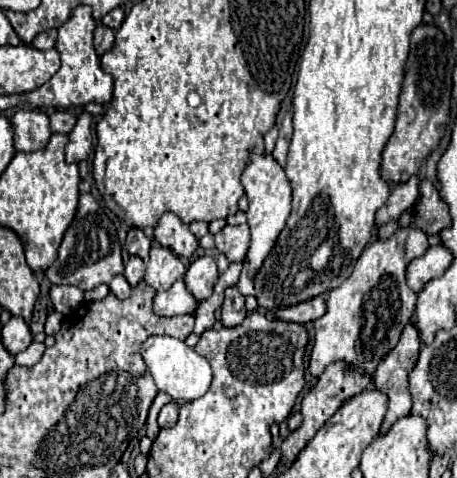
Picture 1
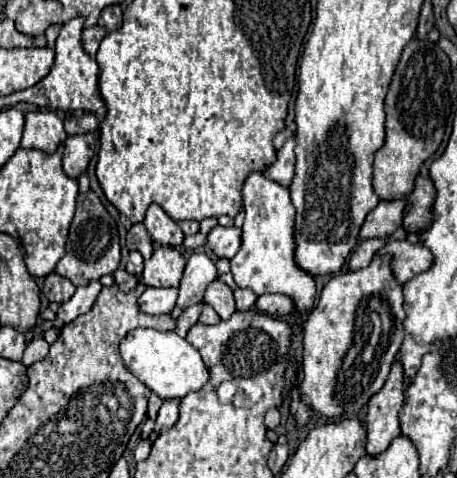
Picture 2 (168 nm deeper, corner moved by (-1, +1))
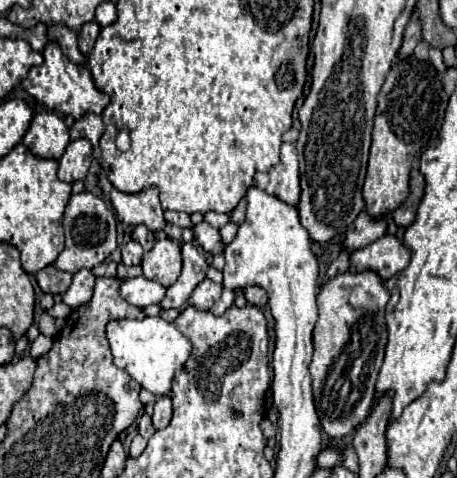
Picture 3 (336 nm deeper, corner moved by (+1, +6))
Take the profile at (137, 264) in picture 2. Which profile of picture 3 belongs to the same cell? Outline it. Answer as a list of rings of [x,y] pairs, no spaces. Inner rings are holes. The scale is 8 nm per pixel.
[[[130,240],[124,248],[122,248],[122,262],[126,266],[136,266],[142,262],[142,246],[134,240]]]

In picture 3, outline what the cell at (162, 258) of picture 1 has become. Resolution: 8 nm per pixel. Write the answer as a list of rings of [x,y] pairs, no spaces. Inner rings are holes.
[[[160,236],[150,252],[144,254],[142,270],[148,280],[160,282],[162,286],[172,286],[180,276],[182,256],[178,242],[170,240],[168,236]]]

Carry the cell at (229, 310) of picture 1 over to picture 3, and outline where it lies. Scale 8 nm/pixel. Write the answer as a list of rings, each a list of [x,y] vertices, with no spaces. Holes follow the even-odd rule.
[[[204,280],[202,284],[198,284],[198,288],[192,292],[188,304],[192,304],[194,308],[200,308],[200,310],[210,310],[212,304],[220,298],[222,294],[222,286],[212,282],[212,280]]]

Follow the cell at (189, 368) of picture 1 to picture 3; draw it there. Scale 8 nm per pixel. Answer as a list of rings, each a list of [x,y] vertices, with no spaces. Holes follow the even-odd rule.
[[[146,316],[144,320],[114,320],[108,324],[106,334],[114,364],[156,396],[170,394],[174,372],[184,366],[192,352],[190,340],[174,324],[166,322],[160,316]]]

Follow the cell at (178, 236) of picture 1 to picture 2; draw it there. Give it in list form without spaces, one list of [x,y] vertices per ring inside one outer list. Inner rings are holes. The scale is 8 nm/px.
[[[152,203],[146,211],[146,217],[144,217],[144,225],[150,233],[150,237],[160,243],[160,245],[170,245],[170,247],[178,247],[182,245],[182,237],[184,233],[180,231],[180,227],[176,225],[174,219],[170,219],[160,205]]]

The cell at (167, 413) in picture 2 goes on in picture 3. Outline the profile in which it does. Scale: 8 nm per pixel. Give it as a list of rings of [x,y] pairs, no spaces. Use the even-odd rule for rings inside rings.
[[[160,396],[154,404],[154,416],[152,416],[152,422],[154,422],[154,428],[166,428],[170,424],[170,418],[172,418],[172,400],[170,396]]]

